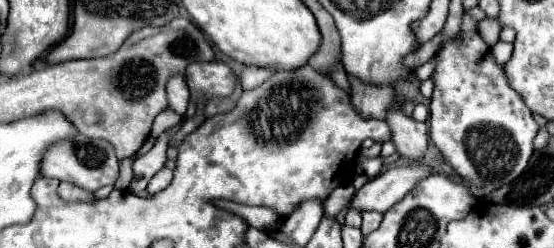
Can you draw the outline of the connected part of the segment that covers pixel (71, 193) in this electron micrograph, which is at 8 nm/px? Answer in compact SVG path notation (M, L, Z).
M59 183L59 189L57 189L59 197L63 201L71 201L71 203L77 203L77 201L95 201L95 195L93 193L87 193L83 189L79 189L77 185L71 185L71 183Z

